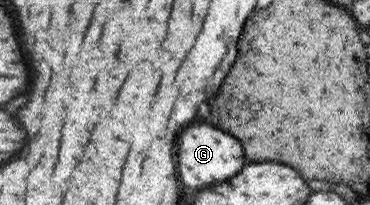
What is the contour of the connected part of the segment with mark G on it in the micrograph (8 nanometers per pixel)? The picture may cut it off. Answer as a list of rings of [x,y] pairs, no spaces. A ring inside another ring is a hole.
[[[192,125],[184,129],[184,133],[177,138],[178,149],[174,161],[178,163],[180,181],[192,189],[204,189],[214,183],[222,183],[234,177],[244,167],[244,151],[238,139],[232,135],[214,129],[210,125]]]

